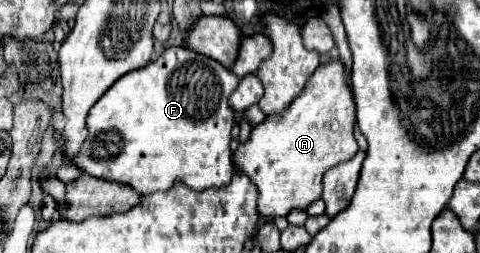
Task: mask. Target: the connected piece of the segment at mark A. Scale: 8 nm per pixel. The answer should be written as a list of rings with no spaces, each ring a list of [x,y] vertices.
[[[331,61],[327,65],[321,65],[309,77],[301,95],[297,95],[297,99],[293,99],[293,103],[285,111],[267,115],[265,121],[261,121],[257,127],[251,129],[249,139],[239,143],[237,151],[233,153],[233,165],[239,173],[249,175],[251,183],[257,185],[259,221],[275,221],[277,217],[287,217],[287,213],[293,209],[305,211],[313,201],[321,199],[323,173],[341,161],[349,161],[359,149],[353,137],[353,123],[355,123],[355,101],[351,89],[345,83],[345,69],[341,61]]]

